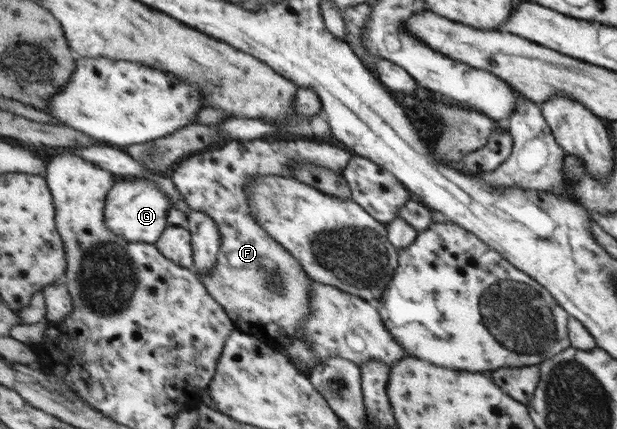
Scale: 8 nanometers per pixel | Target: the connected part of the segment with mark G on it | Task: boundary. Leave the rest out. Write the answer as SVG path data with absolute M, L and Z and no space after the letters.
M142 179L123 180L109 191L105 205L105 221L109 228L127 240L133 242L156 243L169 225L169 210L173 202L169 196L148 181Z

